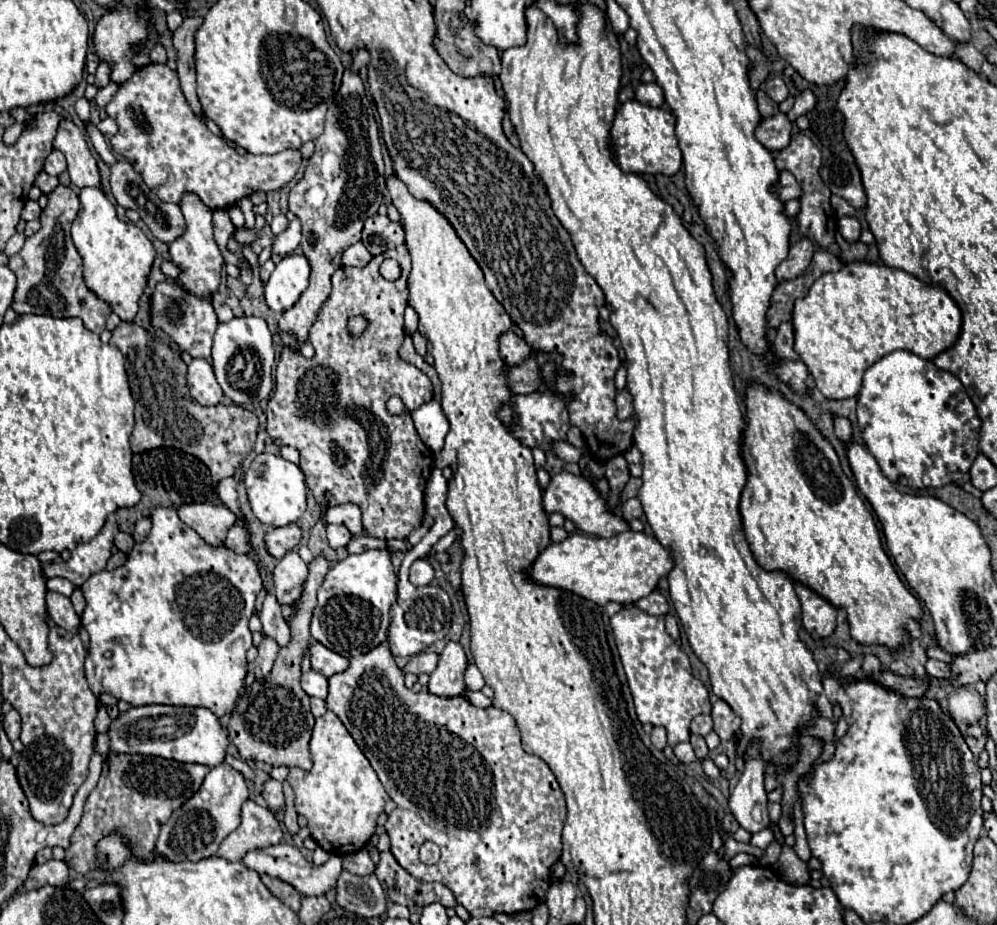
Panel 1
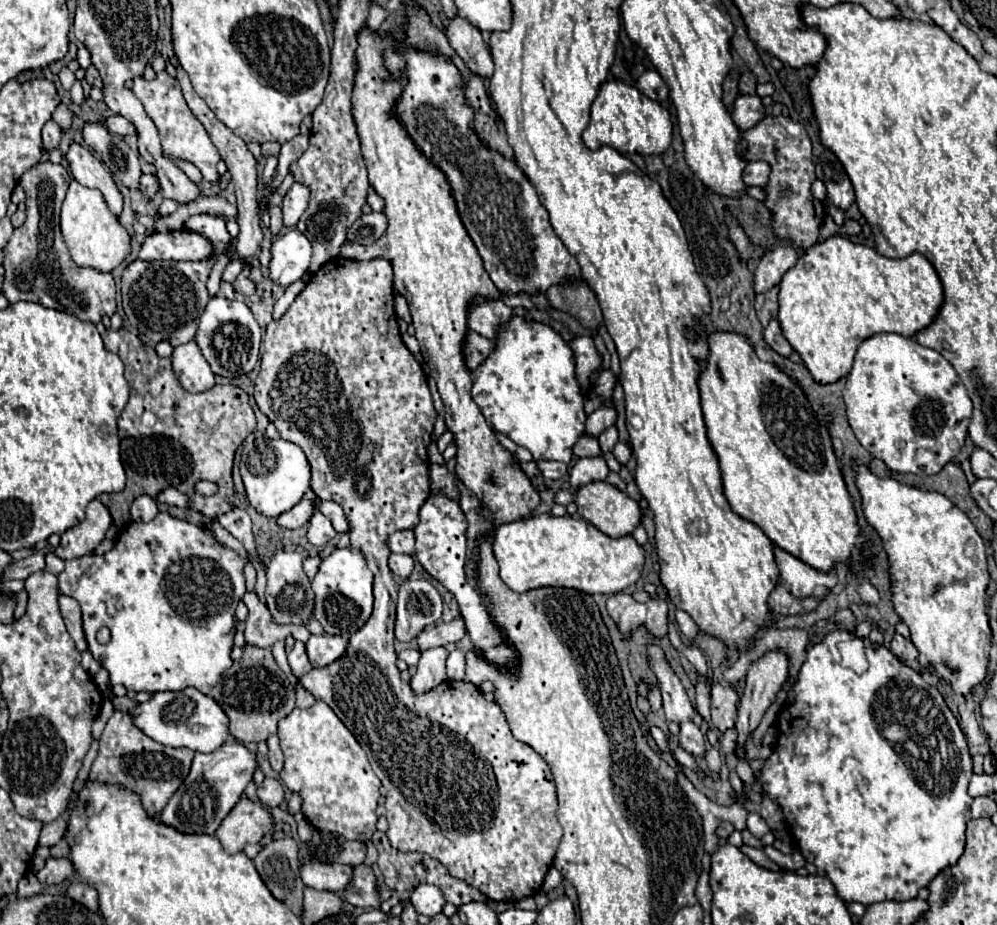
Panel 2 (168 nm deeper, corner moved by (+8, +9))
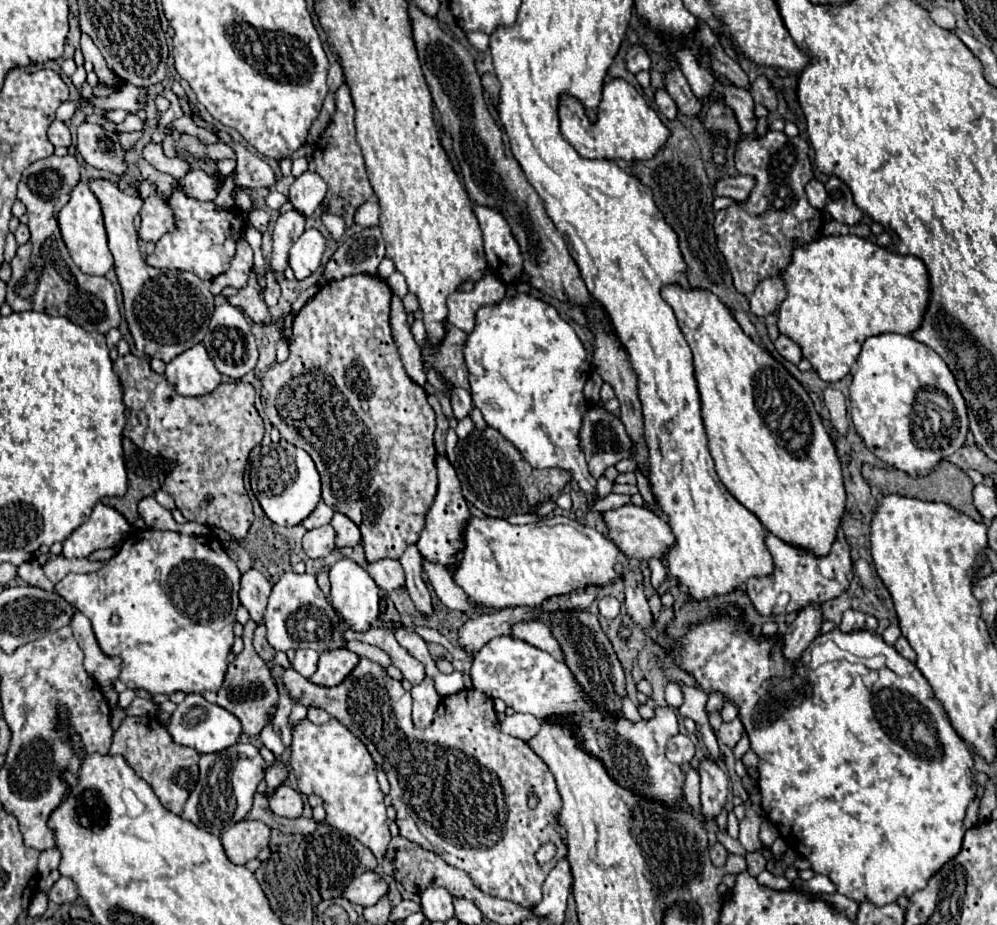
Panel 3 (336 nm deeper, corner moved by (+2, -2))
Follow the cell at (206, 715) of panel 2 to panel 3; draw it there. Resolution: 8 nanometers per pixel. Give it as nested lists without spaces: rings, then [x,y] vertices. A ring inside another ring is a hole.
[[[187,694],[187,698],[177,706],[177,710],[171,714],[169,734],[177,744],[191,746],[199,754],[205,752],[219,752],[229,746],[233,746],[241,736],[241,722],[227,712],[225,708],[207,702],[201,694]]]

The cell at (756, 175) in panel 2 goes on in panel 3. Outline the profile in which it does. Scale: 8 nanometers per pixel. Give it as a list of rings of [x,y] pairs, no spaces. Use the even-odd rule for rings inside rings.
[[[725,176],[725,178],[717,180],[715,192],[717,192],[717,196],[727,196],[727,198],[741,202],[749,196],[753,186],[755,186],[753,176]]]

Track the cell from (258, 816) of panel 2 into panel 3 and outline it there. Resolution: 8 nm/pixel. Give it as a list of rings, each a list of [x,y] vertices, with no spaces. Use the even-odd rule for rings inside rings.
[[[241,820],[221,834],[221,844],[233,864],[245,864],[269,844],[271,830],[259,820]]]

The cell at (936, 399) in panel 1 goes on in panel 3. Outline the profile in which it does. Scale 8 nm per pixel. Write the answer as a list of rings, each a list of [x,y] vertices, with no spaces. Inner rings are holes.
[[[893,332],[869,336],[853,366],[849,396],[851,420],[865,446],[911,476],[929,474],[939,460],[965,444],[967,408],[955,378],[937,352],[911,336]]]

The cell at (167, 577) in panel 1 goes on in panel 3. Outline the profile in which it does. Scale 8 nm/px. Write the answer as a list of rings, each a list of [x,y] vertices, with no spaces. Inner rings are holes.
[[[135,530],[131,532],[131,536],[125,540],[125,544],[119,548],[119,552],[95,574],[73,574],[69,572],[61,582],[55,584],[55,590],[67,600],[71,602],[81,614],[85,614],[91,624],[93,624],[93,632],[99,640],[99,646],[105,654],[109,656],[121,656],[123,658],[123,670],[121,670],[121,680],[127,684],[127,688],[131,690],[147,690],[151,694],[173,694],[177,690],[183,690],[187,694],[203,694],[205,690],[215,692],[227,672],[227,656],[231,652],[233,646],[233,626],[235,626],[235,612],[239,608],[239,578],[241,572],[237,570],[237,564],[227,556],[227,552],[223,550],[221,542],[215,536],[185,536],[179,532],[171,532],[171,530]],[[117,614],[119,616],[119,624],[111,622],[111,616]]]

